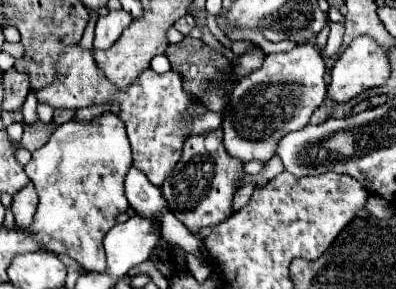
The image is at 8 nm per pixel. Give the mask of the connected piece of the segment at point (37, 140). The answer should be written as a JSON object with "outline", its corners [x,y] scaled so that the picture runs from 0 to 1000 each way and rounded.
{"outline":[[[91,415],[86,429],[76,429],[76,436],[66,436],[66,450],[61,450],[61,478],[51,478],[45,484],[45,498],[51,505],[61,505],[66,519],[76,519],[76,526],[86,526],[86,519],[96,519],[101,505],[111,505],[116,498],[116,484],[126,478],[126,464],[141,450],[141,422],[131,415],[126,429],[111,429],[106,415]]]}

